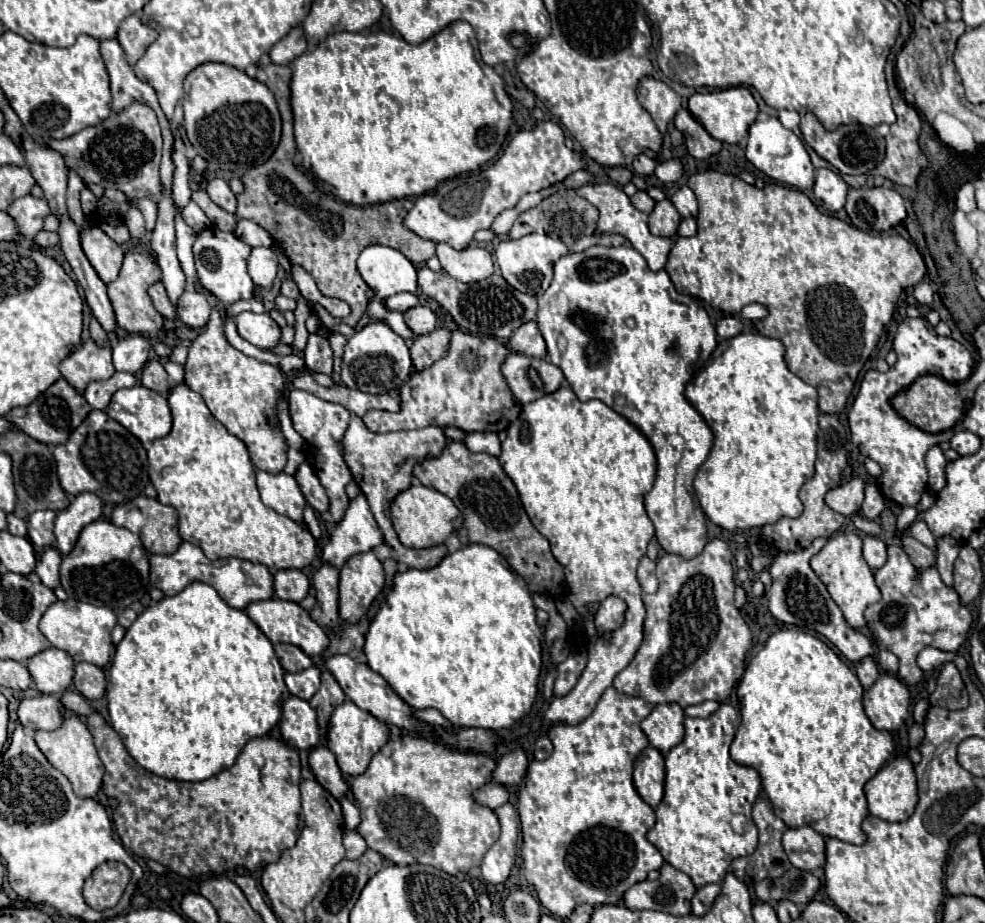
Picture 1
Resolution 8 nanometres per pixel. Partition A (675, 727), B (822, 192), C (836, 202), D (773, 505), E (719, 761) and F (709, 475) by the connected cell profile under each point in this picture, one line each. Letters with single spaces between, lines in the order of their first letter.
A
B C
D F
E

